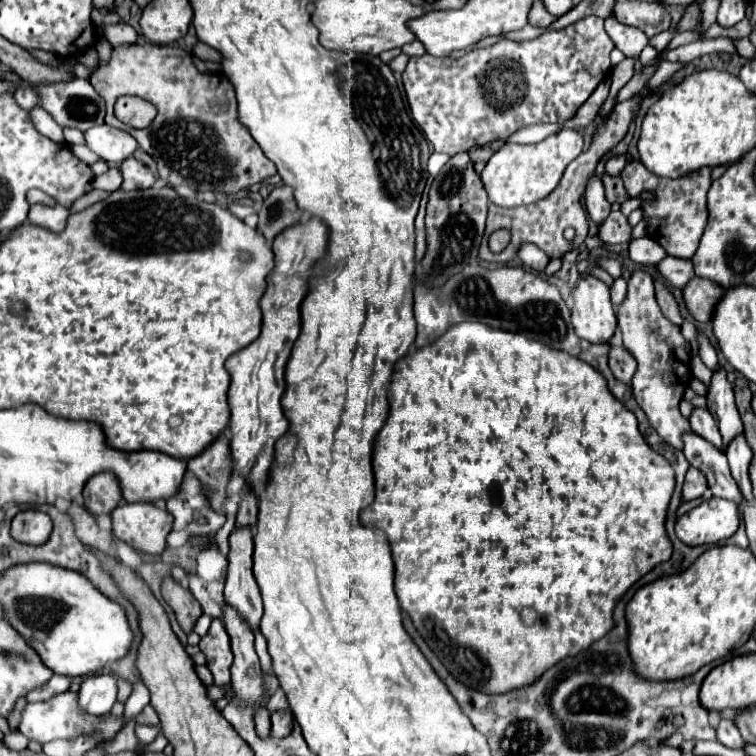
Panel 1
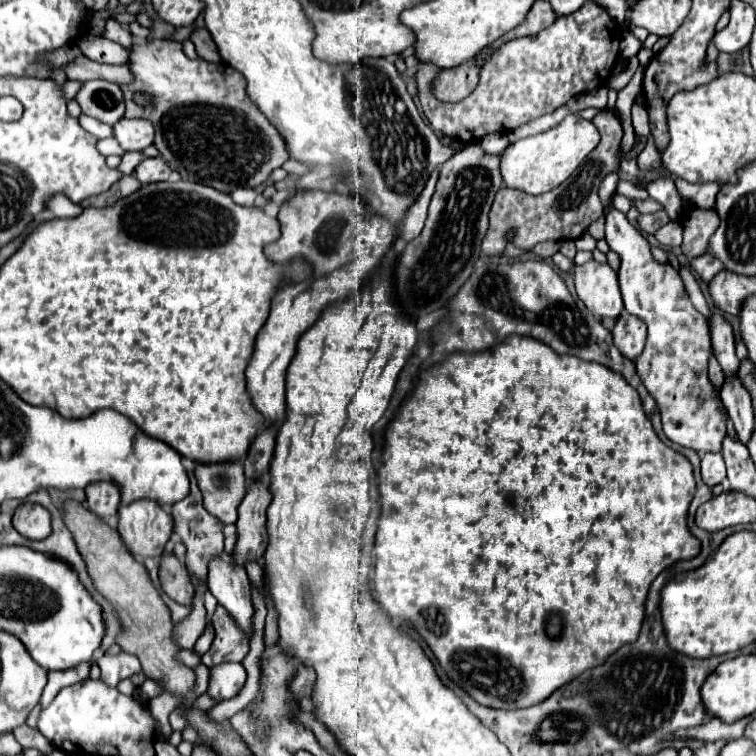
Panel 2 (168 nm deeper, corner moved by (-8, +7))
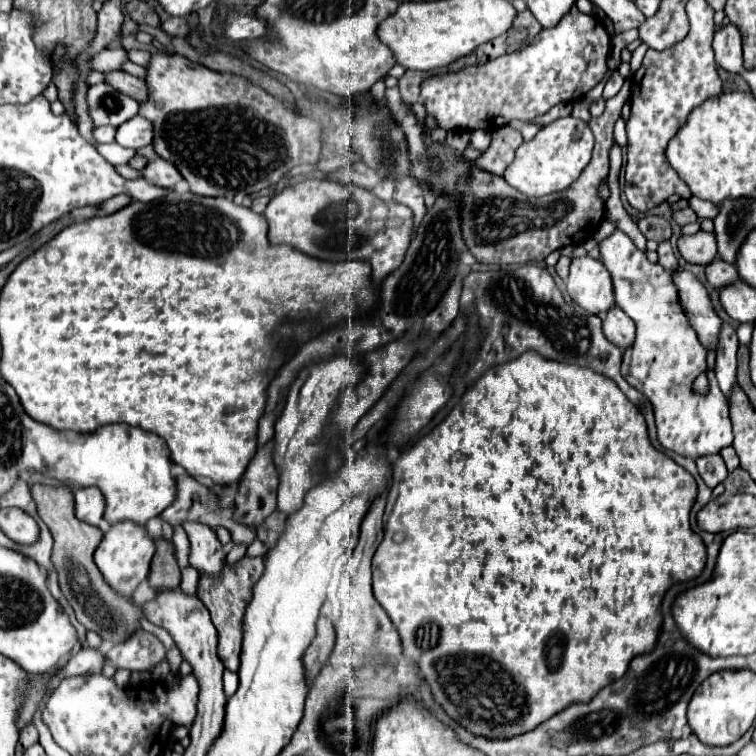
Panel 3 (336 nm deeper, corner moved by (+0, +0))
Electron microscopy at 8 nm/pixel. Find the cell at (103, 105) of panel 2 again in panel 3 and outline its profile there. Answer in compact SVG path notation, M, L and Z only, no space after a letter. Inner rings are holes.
M93 85L87 93L87 103L95 125L115 125L119 127L127 119L139 113L139 103L129 95L117 93L111 85Z

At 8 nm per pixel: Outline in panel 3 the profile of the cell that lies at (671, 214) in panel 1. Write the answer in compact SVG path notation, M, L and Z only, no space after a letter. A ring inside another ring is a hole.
M699 231L695 235L681 235L679 237L679 253L685 261L697 265L709 265L717 257L717 241L713 233Z

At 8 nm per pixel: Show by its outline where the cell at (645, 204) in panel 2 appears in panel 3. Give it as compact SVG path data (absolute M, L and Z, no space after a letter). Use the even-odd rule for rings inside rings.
M686 207L684 209L675 210L673 212L673 219L677 224L684 226L688 223L695 222L698 217L691 211L691 207Z

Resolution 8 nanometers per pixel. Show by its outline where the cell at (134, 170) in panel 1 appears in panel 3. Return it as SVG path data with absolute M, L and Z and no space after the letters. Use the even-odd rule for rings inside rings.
M161 157L155 159L155 161L151 161L151 163L143 169L143 177L145 177L149 183L159 185L159 187L165 187L165 189L173 189L175 183L179 183L179 181L183 179L181 173L179 173L179 169L177 169L173 163L161 159Z

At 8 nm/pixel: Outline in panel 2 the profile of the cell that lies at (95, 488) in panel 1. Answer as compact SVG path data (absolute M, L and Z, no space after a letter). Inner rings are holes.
M93 482L85 488L87 492L87 508L95 512L97 516L109 516L119 510L121 504L121 492L119 486L113 482Z

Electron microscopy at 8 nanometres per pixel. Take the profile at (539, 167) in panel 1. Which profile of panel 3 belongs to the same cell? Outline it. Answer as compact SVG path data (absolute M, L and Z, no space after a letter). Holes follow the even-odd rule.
M563 117L545 125L533 139L525 141L505 171L505 181L527 197L543 197L567 189L579 179L593 153L593 133L589 125L575 117Z

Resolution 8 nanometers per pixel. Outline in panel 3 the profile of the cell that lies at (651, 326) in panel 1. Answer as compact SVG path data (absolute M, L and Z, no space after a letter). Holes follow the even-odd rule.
M621 231L601 241L601 261L613 277L615 303L629 313L635 321L637 335L631 347L623 353L621 375L623 379L641 391L655 415L659 443L683 457L703 457L719 453L733 443L729 405L721 393L717 379L709 377L711 393L707 399L697 399L691 391L691 383L697 375L707 371L707 349L701 345L697 331L691 329L679 297L675 297L675 285L671 285L671 273L659 263L651 263L643 251Z

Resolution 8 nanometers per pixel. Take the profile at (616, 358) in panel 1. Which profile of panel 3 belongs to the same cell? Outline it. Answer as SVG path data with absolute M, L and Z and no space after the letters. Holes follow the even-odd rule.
M613 305L603 319L603 333L613 345L627 349L627 345L635 339L635 323L623 309Z

